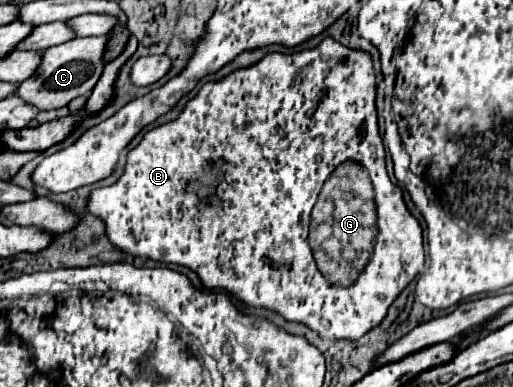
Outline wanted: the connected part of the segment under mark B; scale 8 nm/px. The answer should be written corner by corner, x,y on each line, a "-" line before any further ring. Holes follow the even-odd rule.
325,37
319,47
305,49
297,55
267,53
249,67
237,69
219,81
205,83
199,93
185,103
177,119
147,131
141,143
129,151
119,181
89,193
87,211
103,219
107,239
129,255
185,265
197,273
205,289
225,289
245,307
271,309
285,321
303,323
321,339
357,341
357,337
363,337
383,321
395,297
425,271
421,223
407,209
401,187
391,183
385,169
385,147
377,125
375,93
377,79
371,55
361,49
345,47
333,37
-
219,157
225,159
223,181
213,181
211,185
217,189
221,207
203,205
193,209
197,199
185,195
187,183
201,179
203,185
209,185
207,163
-
345,159
355,159
369,169
375,187
379,235
375,253
359,279
351,287
333,287
313,261
307,233
309,215
325,179

